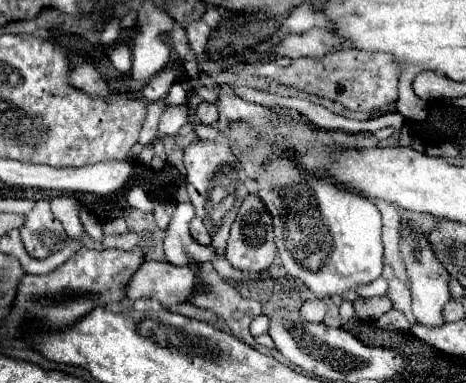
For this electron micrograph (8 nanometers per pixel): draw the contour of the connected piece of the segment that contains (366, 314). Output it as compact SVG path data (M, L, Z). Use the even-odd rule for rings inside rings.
M364 298L364 300L354 300L352 302L356 318L358 320L376 320L382 314L386 314L392 308L390 298Z

